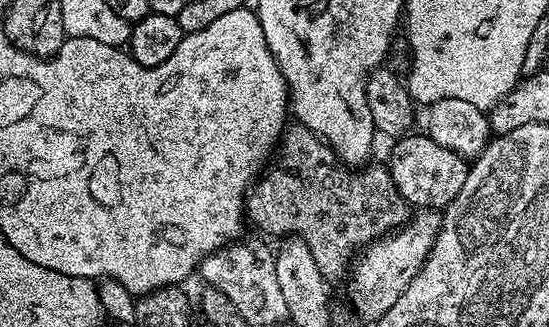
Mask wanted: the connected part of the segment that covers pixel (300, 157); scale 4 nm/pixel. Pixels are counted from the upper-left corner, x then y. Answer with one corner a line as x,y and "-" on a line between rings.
293,124
286,129
281,136
276,162
277,166
270,165
258,177
247,195
248,221
253,221
255,225
262,226
273,234
296,235
302,238
307,248
311,248
311,256
315,256
315,264
319,264
326,279
334,280
333,278
339,277
344,270
346,273
351,259
358,251
378,236
391,234
404,226
411,217
409,203
395,188
393,177
384,165
369,164
354,170
346,168
340,161
335,160
333,149
305,126

